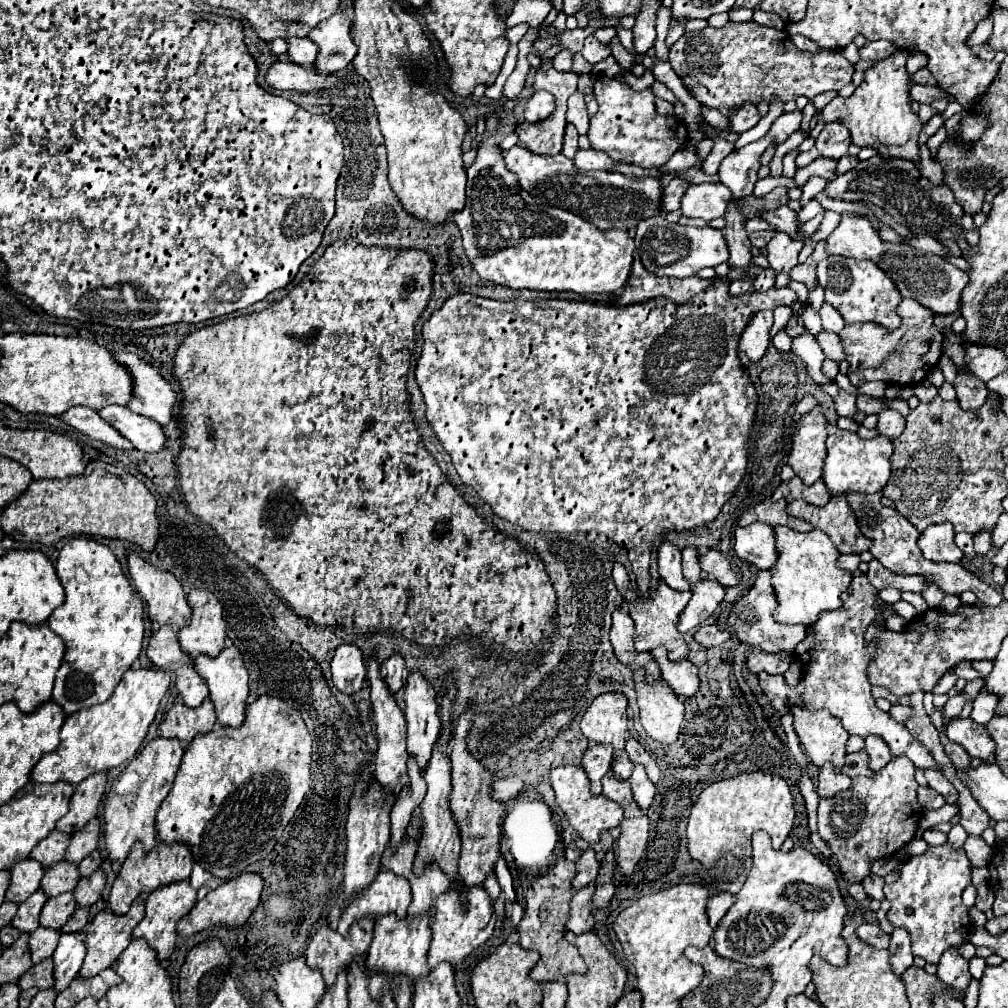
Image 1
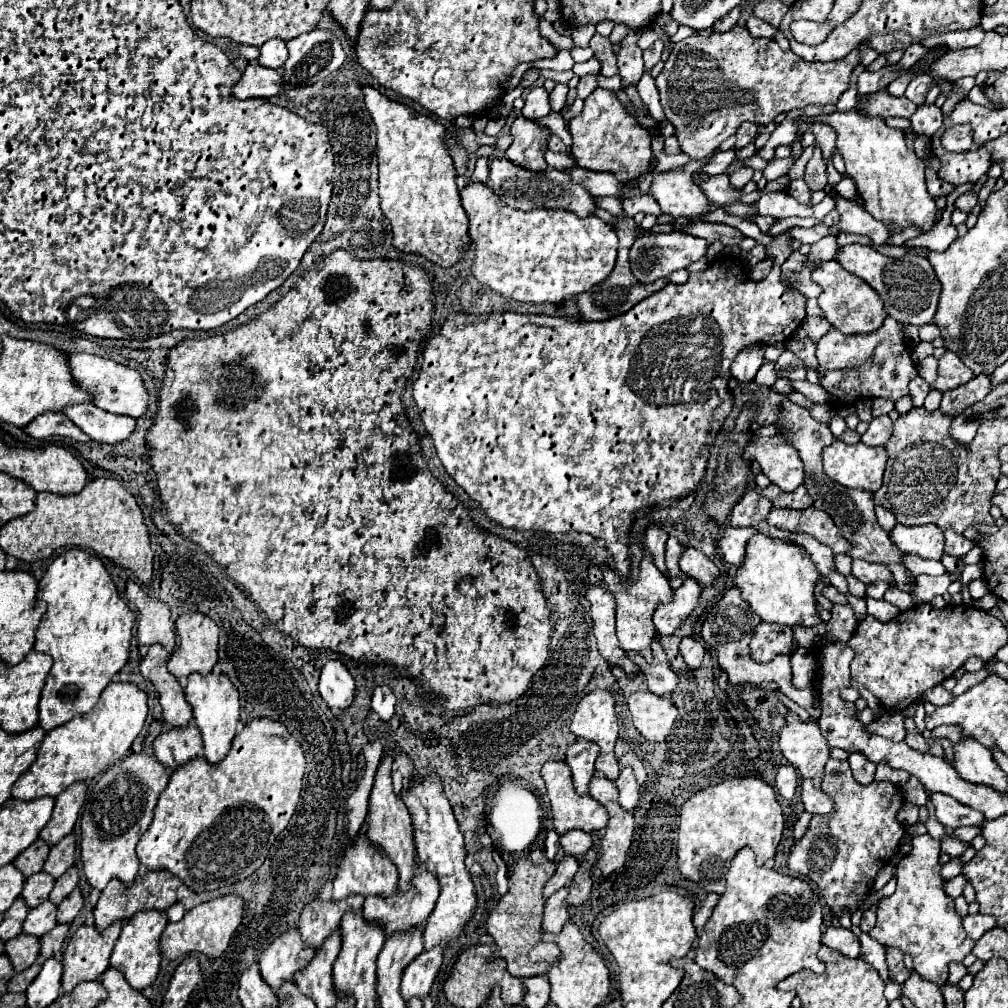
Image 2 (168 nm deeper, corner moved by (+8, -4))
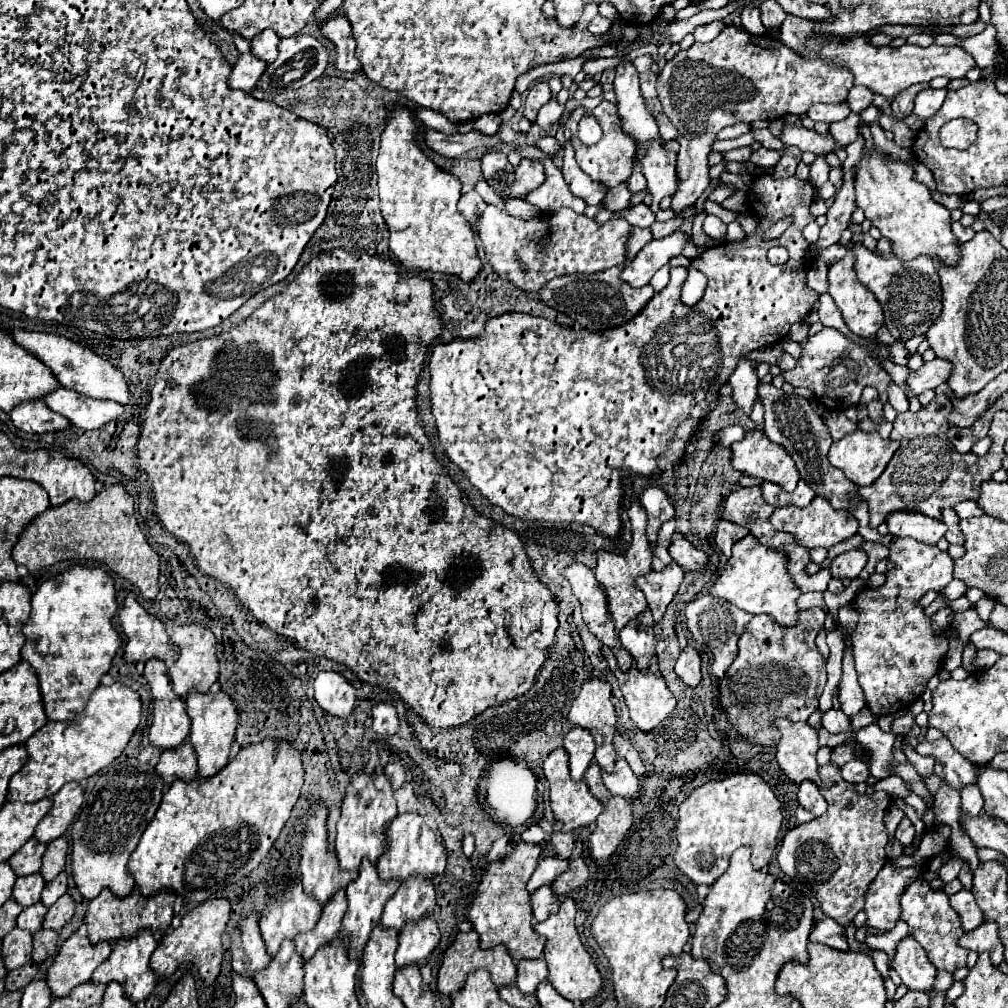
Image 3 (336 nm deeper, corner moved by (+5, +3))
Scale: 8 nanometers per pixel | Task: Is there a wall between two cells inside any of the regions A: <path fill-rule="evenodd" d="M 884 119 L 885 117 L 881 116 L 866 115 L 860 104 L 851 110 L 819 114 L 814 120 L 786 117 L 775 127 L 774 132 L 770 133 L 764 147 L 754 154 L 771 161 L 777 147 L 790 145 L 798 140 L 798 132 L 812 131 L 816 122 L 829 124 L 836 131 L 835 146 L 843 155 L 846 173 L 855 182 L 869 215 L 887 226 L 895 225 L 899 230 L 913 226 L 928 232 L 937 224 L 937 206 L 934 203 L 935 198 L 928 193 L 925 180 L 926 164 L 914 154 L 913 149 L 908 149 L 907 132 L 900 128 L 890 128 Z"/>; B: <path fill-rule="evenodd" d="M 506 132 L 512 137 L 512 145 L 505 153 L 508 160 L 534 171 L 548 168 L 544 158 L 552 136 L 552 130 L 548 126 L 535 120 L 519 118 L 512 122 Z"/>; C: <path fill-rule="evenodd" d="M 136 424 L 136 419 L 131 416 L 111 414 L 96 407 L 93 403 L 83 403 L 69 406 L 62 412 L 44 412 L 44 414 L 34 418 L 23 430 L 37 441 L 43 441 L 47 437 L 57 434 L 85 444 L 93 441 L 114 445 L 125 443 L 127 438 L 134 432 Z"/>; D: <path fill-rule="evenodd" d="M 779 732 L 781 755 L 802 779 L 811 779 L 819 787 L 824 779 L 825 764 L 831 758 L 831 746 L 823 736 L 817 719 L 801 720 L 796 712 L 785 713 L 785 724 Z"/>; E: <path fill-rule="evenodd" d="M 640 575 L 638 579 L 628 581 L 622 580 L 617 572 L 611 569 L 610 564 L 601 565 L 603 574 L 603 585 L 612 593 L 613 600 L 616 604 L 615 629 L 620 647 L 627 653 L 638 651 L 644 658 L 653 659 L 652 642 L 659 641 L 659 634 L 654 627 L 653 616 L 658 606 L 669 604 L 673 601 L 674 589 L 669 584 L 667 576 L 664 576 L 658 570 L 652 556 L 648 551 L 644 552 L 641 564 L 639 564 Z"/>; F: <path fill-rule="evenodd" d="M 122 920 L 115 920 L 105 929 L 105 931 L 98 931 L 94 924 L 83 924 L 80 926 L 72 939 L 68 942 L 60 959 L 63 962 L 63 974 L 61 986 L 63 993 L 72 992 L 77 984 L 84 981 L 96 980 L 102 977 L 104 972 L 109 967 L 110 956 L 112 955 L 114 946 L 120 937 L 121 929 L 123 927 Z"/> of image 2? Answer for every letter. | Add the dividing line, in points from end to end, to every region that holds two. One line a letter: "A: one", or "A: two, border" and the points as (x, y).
A: one
B: one
C: two, border (63, 411), (77, 426), (91, 440)
D: one
E: one
F: one

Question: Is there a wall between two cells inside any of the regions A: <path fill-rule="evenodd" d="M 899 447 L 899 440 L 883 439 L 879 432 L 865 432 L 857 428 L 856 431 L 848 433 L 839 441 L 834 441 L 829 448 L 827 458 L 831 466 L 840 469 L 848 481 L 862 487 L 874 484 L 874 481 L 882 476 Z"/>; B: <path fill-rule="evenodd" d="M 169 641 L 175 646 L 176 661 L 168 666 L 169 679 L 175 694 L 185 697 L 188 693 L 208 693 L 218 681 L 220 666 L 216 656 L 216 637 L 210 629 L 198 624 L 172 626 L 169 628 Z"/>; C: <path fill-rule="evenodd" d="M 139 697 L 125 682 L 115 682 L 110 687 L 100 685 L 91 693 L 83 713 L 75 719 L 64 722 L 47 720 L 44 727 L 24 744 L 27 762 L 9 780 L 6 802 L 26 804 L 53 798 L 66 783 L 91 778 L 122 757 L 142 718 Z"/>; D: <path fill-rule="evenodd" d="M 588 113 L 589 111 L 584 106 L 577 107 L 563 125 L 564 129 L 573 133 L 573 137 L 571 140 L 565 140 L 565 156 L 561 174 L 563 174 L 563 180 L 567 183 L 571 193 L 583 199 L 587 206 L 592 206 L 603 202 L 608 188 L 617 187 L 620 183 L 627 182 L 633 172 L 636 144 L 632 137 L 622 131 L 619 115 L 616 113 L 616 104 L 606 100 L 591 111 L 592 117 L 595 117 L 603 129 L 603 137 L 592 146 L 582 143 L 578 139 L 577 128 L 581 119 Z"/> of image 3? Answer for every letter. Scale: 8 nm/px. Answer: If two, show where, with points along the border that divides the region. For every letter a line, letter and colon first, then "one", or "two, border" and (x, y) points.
A: one
B: one
C: one
D: two, border (570, 140), (570, 145), (574, 151), (574, 159), (578, 166), (594, 180), (608, 187)

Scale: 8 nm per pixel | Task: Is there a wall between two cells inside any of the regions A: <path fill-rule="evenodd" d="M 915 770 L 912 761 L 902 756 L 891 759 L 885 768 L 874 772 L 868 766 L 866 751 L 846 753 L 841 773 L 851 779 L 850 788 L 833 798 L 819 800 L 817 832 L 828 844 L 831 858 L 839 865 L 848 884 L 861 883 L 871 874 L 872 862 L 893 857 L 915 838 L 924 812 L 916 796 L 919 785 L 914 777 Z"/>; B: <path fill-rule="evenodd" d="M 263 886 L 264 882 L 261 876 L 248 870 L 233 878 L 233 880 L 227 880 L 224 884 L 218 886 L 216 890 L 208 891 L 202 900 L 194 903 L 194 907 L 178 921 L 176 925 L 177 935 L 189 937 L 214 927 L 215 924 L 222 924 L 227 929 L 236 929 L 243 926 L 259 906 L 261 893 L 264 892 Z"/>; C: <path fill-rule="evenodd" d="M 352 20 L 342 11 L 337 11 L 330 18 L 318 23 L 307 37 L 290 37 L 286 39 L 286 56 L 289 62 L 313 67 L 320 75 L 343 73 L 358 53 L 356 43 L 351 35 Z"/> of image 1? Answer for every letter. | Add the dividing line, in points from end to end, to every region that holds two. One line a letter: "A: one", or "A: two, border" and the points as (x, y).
A: one
B: one
C: two, border (306, 37), (316, 47), (315, 58), (312, 61), (313, 66)

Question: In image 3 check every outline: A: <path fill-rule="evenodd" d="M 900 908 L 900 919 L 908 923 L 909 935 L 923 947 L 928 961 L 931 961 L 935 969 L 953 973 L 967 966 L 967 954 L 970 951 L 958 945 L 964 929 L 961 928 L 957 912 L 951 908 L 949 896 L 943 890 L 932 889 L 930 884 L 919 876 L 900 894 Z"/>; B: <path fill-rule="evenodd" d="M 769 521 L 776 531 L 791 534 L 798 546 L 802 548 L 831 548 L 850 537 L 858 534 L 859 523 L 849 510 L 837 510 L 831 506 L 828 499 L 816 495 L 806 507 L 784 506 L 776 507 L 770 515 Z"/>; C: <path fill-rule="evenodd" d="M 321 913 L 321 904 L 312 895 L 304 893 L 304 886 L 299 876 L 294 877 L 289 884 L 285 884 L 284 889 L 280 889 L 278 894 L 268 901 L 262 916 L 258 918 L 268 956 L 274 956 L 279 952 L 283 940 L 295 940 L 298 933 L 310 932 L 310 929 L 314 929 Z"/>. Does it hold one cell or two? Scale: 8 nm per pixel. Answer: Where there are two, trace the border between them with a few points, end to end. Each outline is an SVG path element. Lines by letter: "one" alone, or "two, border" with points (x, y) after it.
A: one
B: one
C: one

